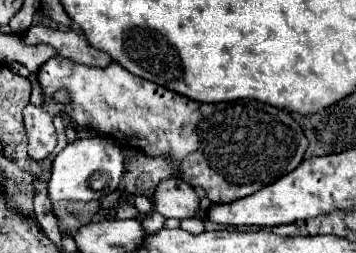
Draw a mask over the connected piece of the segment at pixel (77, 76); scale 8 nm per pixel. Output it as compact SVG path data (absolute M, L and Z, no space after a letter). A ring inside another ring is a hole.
M54 56L40 70L38 80L46 96L46 104L36 108L28 104L24 108L24 126L28 134L28 154L34 160L44 160L56 146L56 130L52 118L60 114L60 110L68 112L80 126L90 126L100 134L114 136L120 146L140 148L148 156L172 154L172 158L182 168L182 180L190 186L202 186L212 204L234 202L246 198L264 186L276 182L278 178L292 172L302 160L308 148L308 140L300 130L300 124L284 110L256 102L256 100L234 100L220 104L200 104L190 98L184 98L176 92L170 92L154 82L142 80L140 76L130 74L118 62L110 62L106 68L88 68L84 64L76 64L68 58ZM58 88L66 88L72 96L72 106L62 106L52 100L52 94Z

